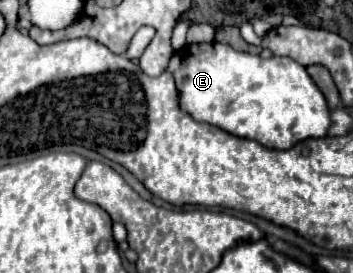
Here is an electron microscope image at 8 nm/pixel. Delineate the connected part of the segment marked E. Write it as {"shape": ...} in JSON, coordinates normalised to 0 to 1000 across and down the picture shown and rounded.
{"shape":[[[561,158],[527,165],[499,187],[476,231],[476,260],[493,275],[504,326],[504,385],[544,436],[623,465],[629,480],[731,516],[759,546],[822,546],[839,524],[878,502],[918,502],[935,465],[935,407],[918,348],[890,311],[867,253],[822,209],[765,209],[742,216],[737,201],[708,201],[657,179],[635,158]]]}

